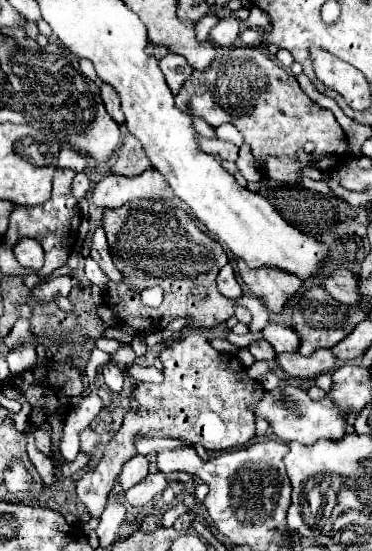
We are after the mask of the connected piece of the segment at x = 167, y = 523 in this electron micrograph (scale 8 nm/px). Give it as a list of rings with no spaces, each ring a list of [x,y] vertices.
[[[179,504],[177,508],[173,508],[173,510],[165,512],[165,514],[163,514],[163,518],[161,518],[161,526],[163,526],[163,528],[171,528],[171,526],[173,526],[173,522],[177,520],[177,516],[179,516],[179,514],[183,514],[183,512],[187,512],[187,506],[183,506],[183,504]]]

